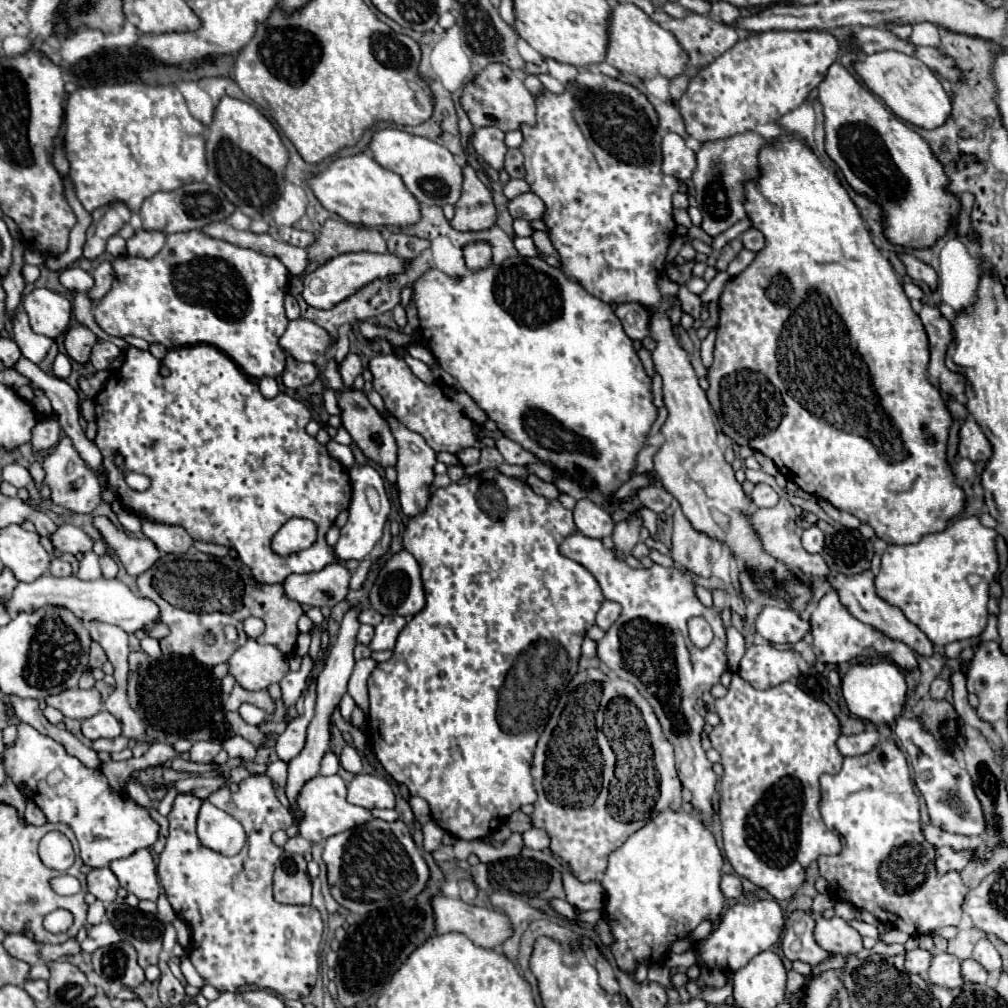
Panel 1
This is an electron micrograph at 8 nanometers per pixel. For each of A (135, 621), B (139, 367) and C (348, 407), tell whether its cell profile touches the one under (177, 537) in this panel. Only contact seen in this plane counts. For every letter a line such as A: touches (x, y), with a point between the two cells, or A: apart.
A: apart
B: touches (169, 523)
C: apart

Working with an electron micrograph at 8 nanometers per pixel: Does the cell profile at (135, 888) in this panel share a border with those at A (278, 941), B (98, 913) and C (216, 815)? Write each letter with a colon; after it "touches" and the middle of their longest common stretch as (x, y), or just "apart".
A: touches (159, 879)
B: apart
C: apart

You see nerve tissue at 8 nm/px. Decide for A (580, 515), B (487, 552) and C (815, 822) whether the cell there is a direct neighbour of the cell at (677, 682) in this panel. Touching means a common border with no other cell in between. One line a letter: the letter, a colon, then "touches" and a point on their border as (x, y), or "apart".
A: touches (590, 537)
B: touches (581, 564)
C: touches (716, 787)

